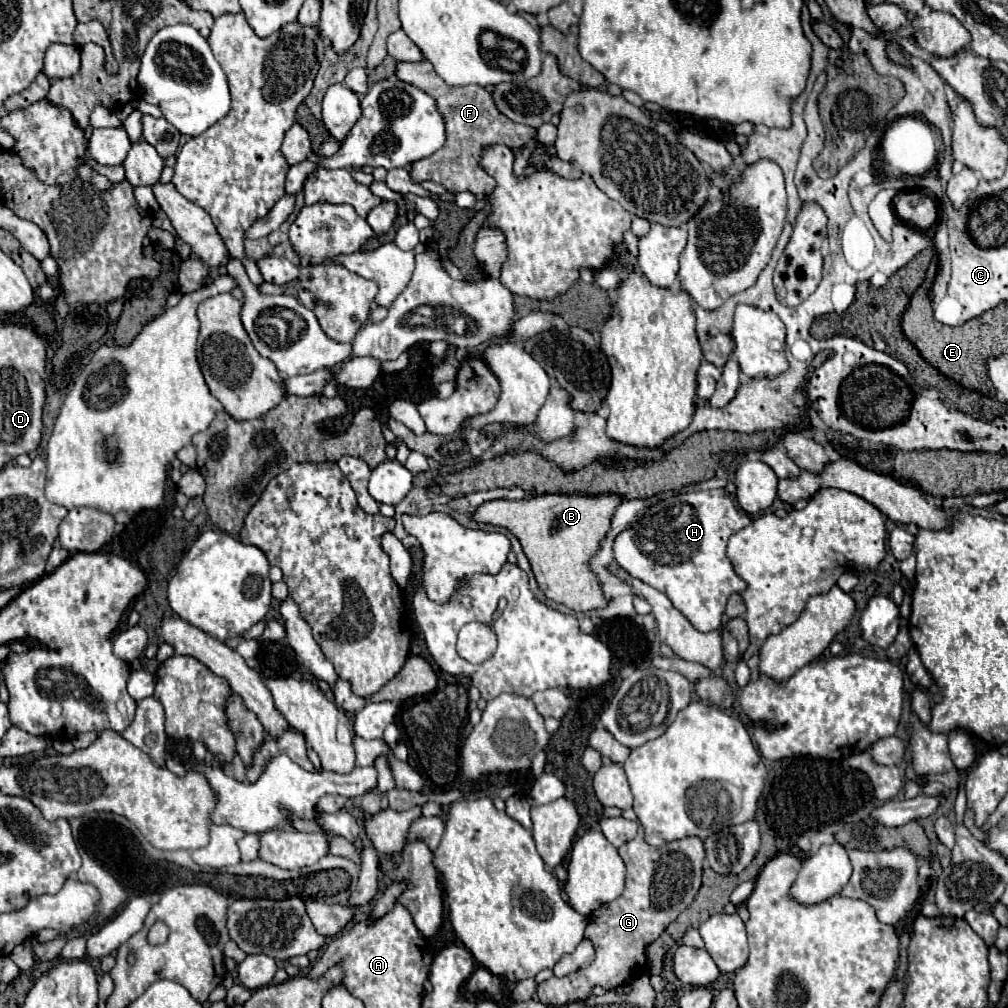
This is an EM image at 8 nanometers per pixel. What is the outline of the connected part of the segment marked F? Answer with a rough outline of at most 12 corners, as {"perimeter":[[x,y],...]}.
{"perimeter":[[427,60],[395,76],[435,98],[447,140],[413,182],[489,196],[487,144],[519,148],[535,128],[503,116],[483,86],[447,86]]}

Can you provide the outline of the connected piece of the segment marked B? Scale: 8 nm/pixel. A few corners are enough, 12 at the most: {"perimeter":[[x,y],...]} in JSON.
{"perimeter":[[621,494],[485,502],[519,538],[547,598],[609,604],[589,562]]}

